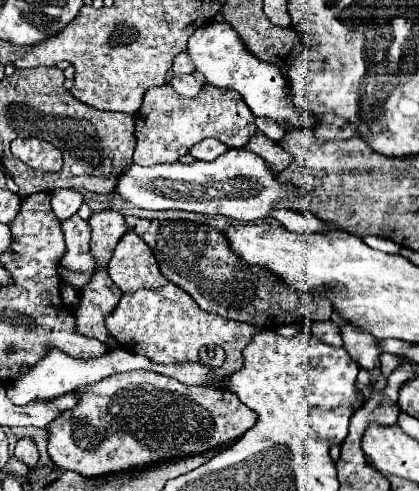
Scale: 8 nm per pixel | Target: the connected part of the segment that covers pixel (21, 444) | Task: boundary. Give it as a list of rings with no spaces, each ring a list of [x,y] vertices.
[[[29,436],[19,438],[19,442],[17,442],[17,446],[15,446],[15,456],[17,456],[19,460],[23,460],[29,468],[37,464],[37,452],[39,452],[39,450],[37,450],[37,442],[35,442],[33,438],[29,438]]]

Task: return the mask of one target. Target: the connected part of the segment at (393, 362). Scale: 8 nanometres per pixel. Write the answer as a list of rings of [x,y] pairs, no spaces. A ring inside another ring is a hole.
[[[381,354],[381,356],[379,356],[379,364],[381,364],[383,376],[389,376],[401,362],[403,362],[403,360],[401,360],[399,356],[395,356],[395,354]]]

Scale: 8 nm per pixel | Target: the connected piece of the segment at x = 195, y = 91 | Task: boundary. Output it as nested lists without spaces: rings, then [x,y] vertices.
[[[187,74],[187,76],[175,76],[171,80],[171,86],[175,88],[175,92],[179,96],[185,96],[185,98],[193,98],[193,96],[199,96],[199,92],[203,90],[203,80],[201,76],[197,74]]]

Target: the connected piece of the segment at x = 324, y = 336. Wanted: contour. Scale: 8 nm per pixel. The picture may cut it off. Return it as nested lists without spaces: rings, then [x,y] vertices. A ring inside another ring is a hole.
[[[332,321],[304,323],[310,327],[312,334],[317,336],[319,340],[323,340],[325,344],[329,344],[333,348],[341,348],[343,346],[341,332],[339,332],[339,328]]]

